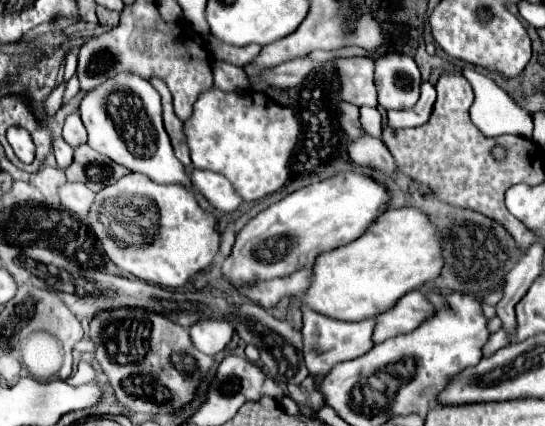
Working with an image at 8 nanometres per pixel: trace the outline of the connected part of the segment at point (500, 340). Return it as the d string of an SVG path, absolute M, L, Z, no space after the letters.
M498 330L496 334L492 334L492 336L488 338L486 348L482 350L484 356L490 356L490 354L494 354L494 350L500 350L502 346L506 346L506 340L508 340L508 338L506 338L502 332L504 332L504 330Z

